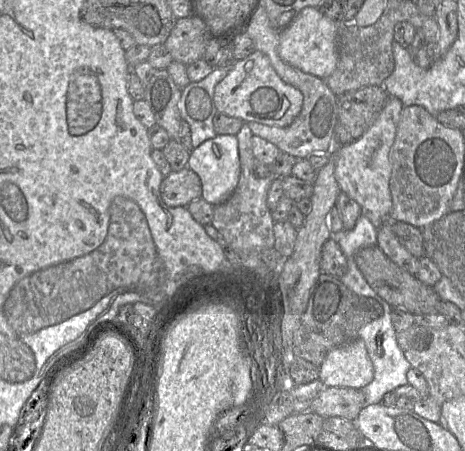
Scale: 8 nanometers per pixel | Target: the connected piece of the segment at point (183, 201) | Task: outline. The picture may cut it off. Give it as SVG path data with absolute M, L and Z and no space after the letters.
M188 166L180 171L171 171L163 177L160 194L167 206L187 207L192 201L201 198L201 180Z

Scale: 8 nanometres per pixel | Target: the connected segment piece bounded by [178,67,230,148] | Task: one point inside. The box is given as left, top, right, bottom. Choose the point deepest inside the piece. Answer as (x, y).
(196, 104)

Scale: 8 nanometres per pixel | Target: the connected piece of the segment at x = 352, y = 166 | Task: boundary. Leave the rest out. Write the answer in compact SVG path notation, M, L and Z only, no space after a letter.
M390 96L373 125L356 141L343 146L334 146L335 178L340 190L355 200L362 208L388 218L392 210L390 192L391 148L395 140L400 114L404 105L395 96Z

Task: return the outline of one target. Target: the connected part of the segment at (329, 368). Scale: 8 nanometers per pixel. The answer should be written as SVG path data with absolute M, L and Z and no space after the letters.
M360 338L331 350L319 367L319 379L327 387L362 389L374 377L372 362Z

